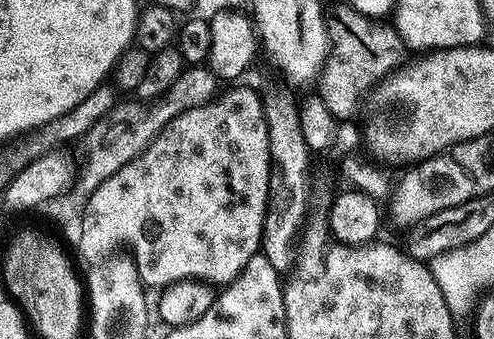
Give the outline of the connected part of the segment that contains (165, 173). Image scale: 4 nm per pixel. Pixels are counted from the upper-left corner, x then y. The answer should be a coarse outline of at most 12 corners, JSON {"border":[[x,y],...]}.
{"border":[[259,91],[180,111],[92,192],[79,250],[231,282],[262,248]]}

